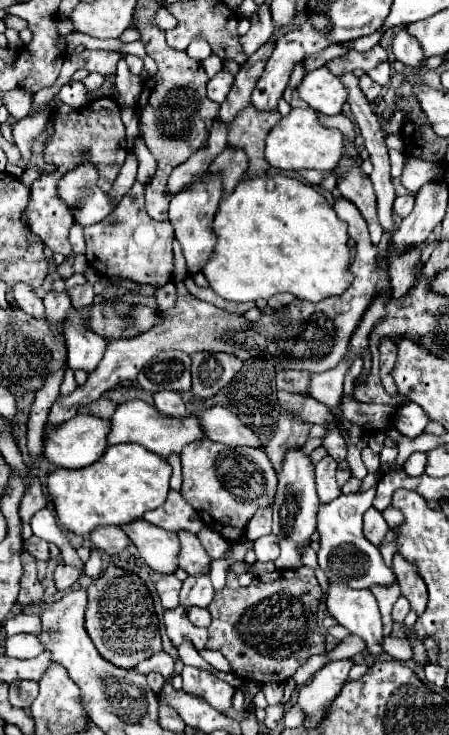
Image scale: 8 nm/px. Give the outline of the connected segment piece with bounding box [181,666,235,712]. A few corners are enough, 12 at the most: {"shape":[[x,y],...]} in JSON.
{"shape":[[185,666],[185,692],[219,712],[231,708],[235,688],[205,670]]}

